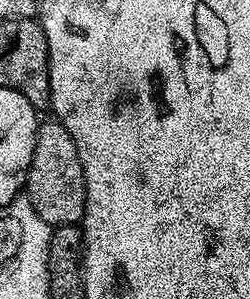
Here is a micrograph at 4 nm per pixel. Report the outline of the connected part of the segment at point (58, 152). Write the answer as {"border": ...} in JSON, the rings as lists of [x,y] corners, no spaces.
{"border":[[[48,118],[36,130],[34,154],[30,158],[28,179],[26,181],[26,199],[34,206],[38,218],[52,228],[61,228],[67,224],[79,225],[84,219],[84,203],[88,197],[84,189],[84,167],[78,158],[74,138],[66,131],[60,121]]]}

